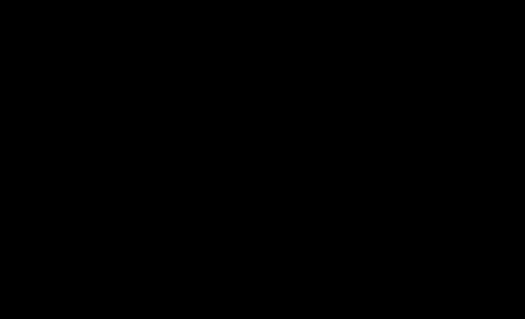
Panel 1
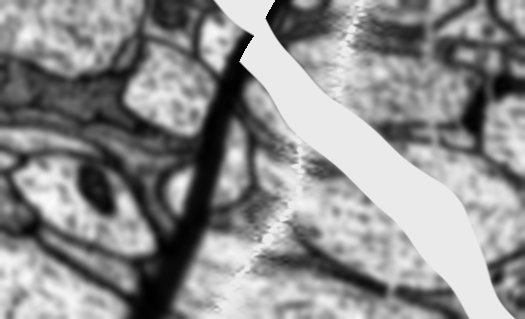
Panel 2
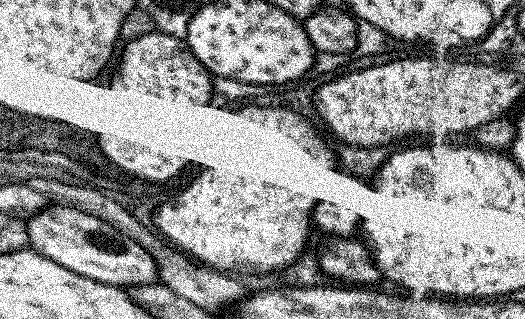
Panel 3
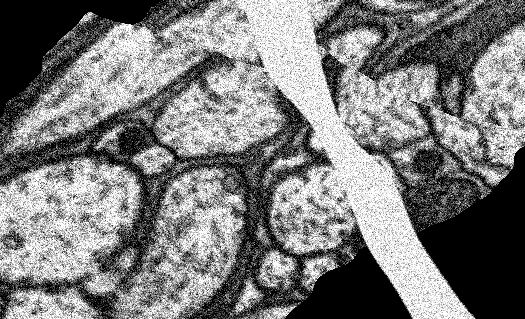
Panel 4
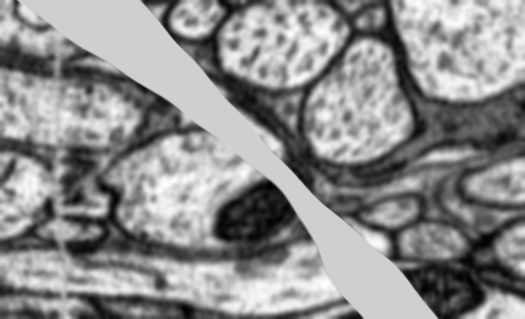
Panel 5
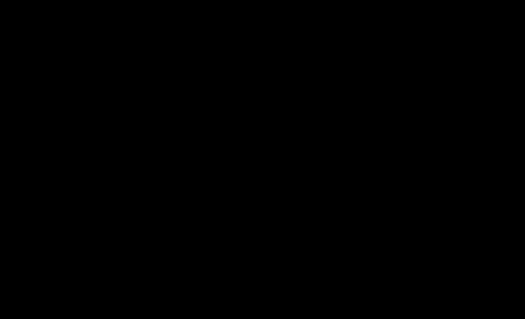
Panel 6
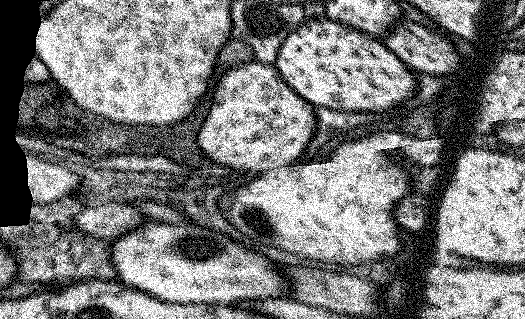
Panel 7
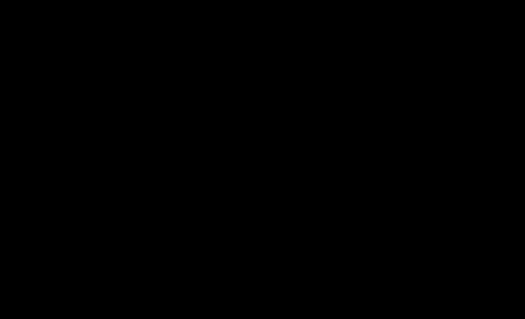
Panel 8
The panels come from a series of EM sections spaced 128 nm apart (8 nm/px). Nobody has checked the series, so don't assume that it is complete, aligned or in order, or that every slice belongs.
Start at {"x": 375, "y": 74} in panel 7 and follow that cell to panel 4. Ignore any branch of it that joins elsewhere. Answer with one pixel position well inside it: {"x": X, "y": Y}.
{"x": 315, "y": 209}

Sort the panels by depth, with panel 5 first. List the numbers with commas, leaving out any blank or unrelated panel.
5, 7, 3, 2, 4

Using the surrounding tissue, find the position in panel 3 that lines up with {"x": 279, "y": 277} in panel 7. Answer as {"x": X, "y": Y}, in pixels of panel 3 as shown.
{"x": 195, "y": 284}

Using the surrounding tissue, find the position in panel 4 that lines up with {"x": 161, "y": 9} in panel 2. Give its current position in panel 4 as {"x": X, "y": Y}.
{"x": 428, "y": 161}

